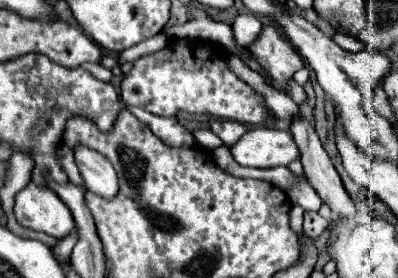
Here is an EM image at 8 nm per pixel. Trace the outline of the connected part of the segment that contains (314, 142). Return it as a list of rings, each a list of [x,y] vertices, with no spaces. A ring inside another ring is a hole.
[[[295,116],[295,118],[291,120],[291,134],[293,134],[293,138],[295,138],[295,144],[299,146],[301,164],[303,164],[303,168],[305,168],[305,178],[309,180],[309,184],[317,190],[317,194],[321,196],[321,200],[323,200],[333,212],[337,212],[341,218],[351,218],[351,216],[355,214],[355,206],[353,206],[351,198],[349,198],[349,194],[345,192],[345,188],[343,188],[343,184],[341,184],[341,178],[339,178],[339,174],[337,174],[337,170],[335,170],[331,158],[327,156],[325,148],[321,146],[321,140],[319,140],[315,128],[313,128],[309,122],[305,122],[301,116]]]

